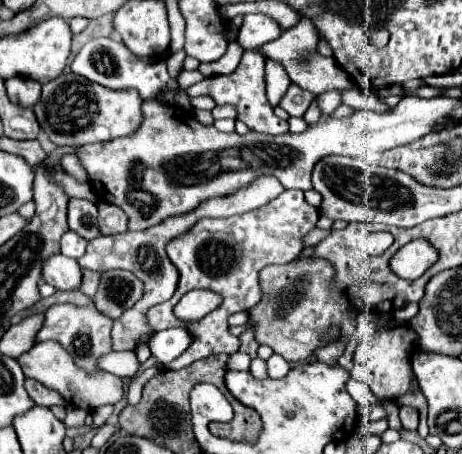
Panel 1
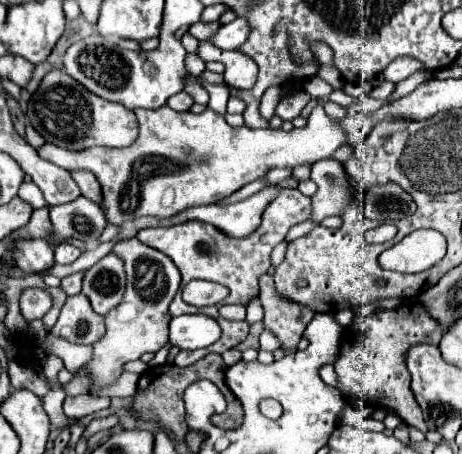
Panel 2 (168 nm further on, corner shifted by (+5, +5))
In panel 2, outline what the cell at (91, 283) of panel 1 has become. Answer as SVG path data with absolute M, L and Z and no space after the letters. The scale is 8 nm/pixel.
M76 272L76 274L70 274L70 276L62 278L60 288L62 288L68 296L80 294L80 288L82 288L82 276L84 276L84 272Z

